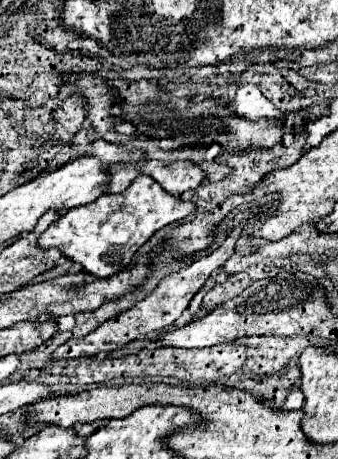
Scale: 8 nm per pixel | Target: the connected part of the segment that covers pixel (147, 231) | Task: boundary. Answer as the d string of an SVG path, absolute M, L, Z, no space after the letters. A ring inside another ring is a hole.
M138 176L122 194L102 194L92 204L78 206L62 214L38 238L42 248L58 248L66 258L78 262L84 272L98 278L110 278L128 268L136 250L160 228L190 216L196 210L194 202L182 202L170 196L154 178Z

